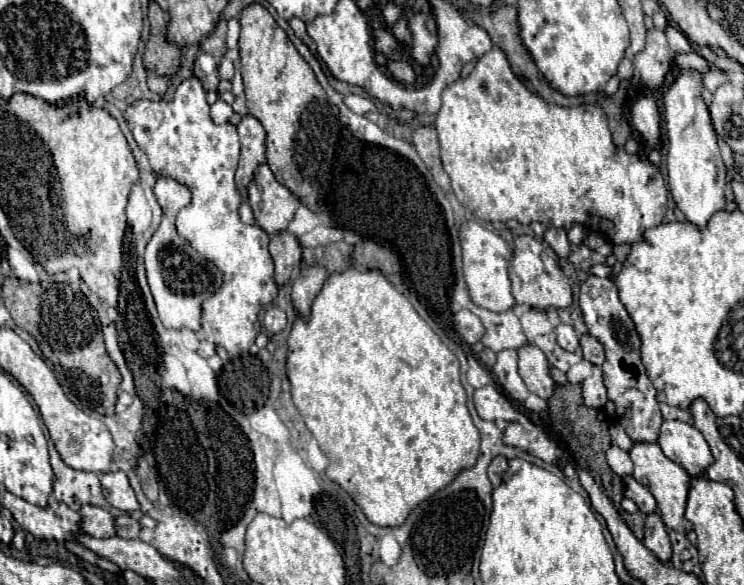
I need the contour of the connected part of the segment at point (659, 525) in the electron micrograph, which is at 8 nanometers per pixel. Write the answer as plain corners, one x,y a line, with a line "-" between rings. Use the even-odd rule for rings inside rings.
650,513
645,521
644,546
648,547
662,563
670,561
672,545
660,513

